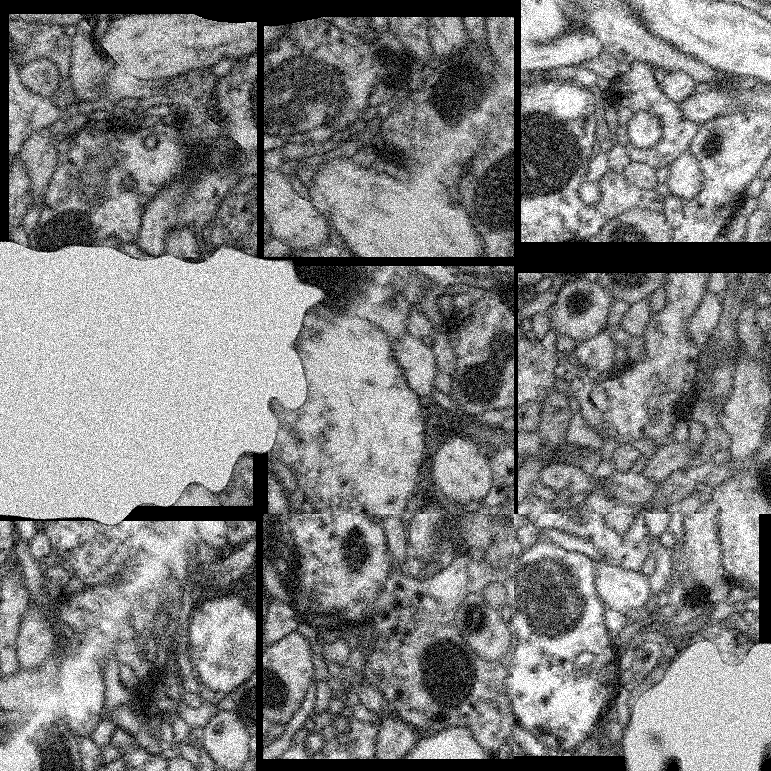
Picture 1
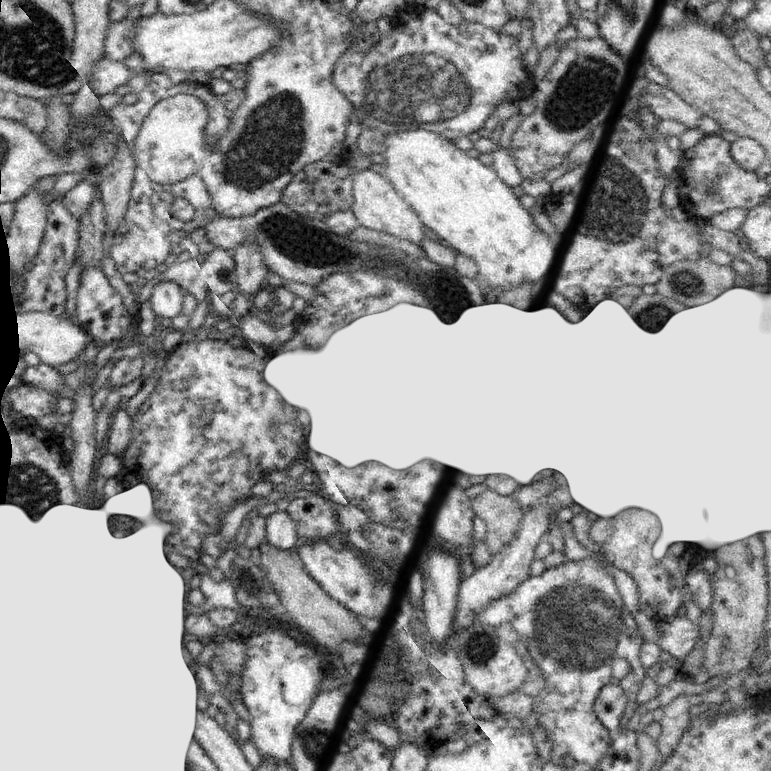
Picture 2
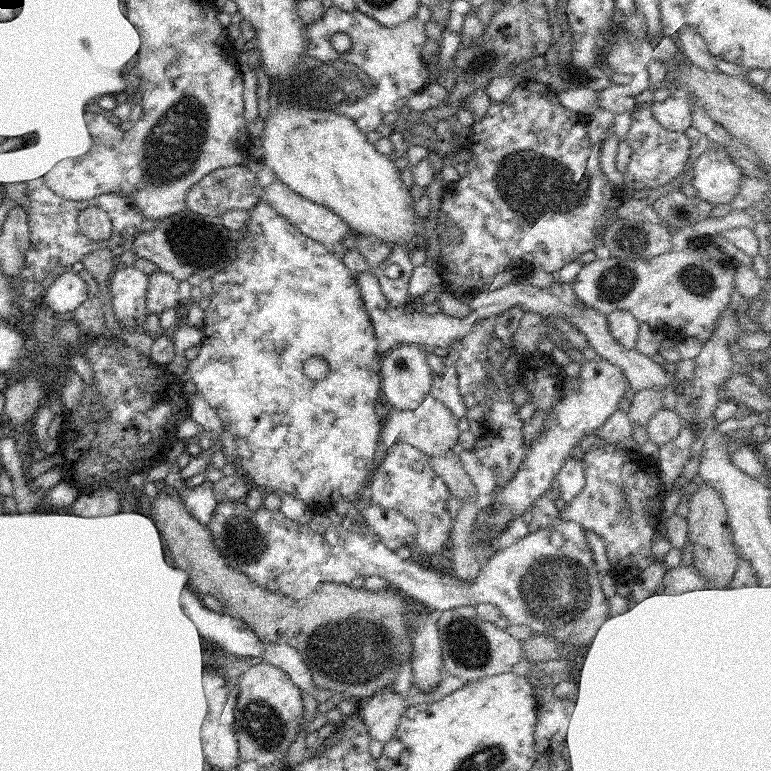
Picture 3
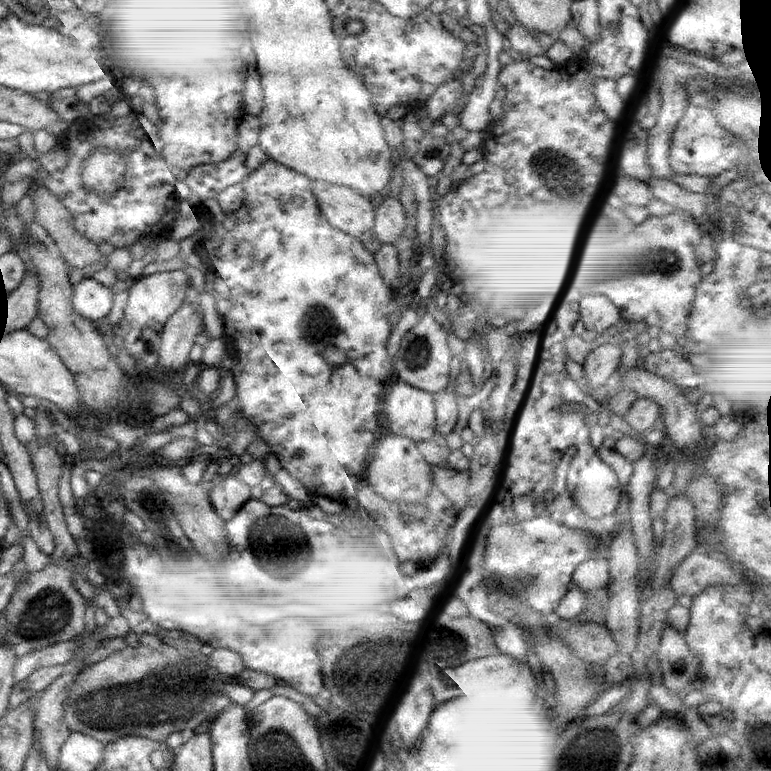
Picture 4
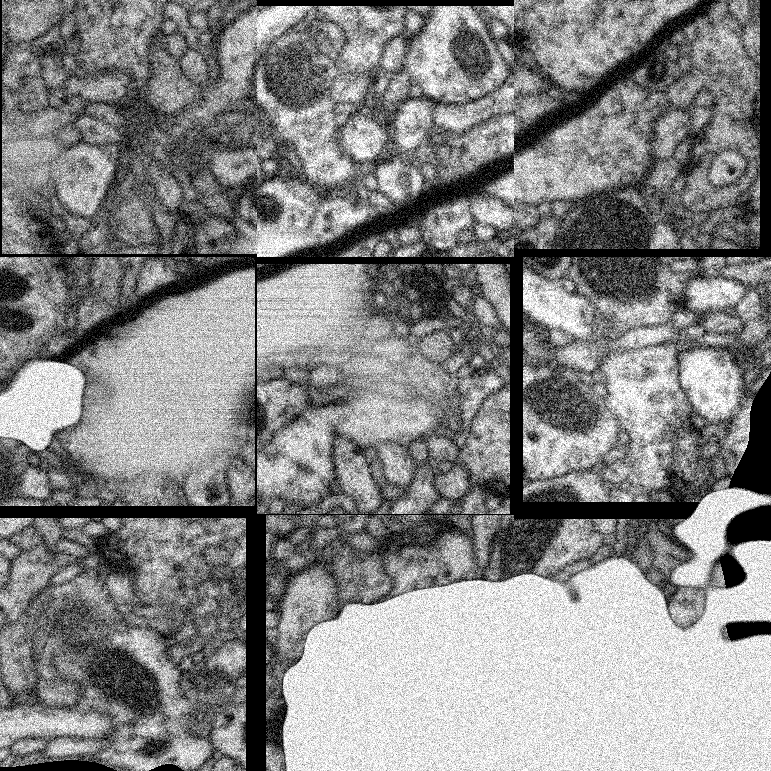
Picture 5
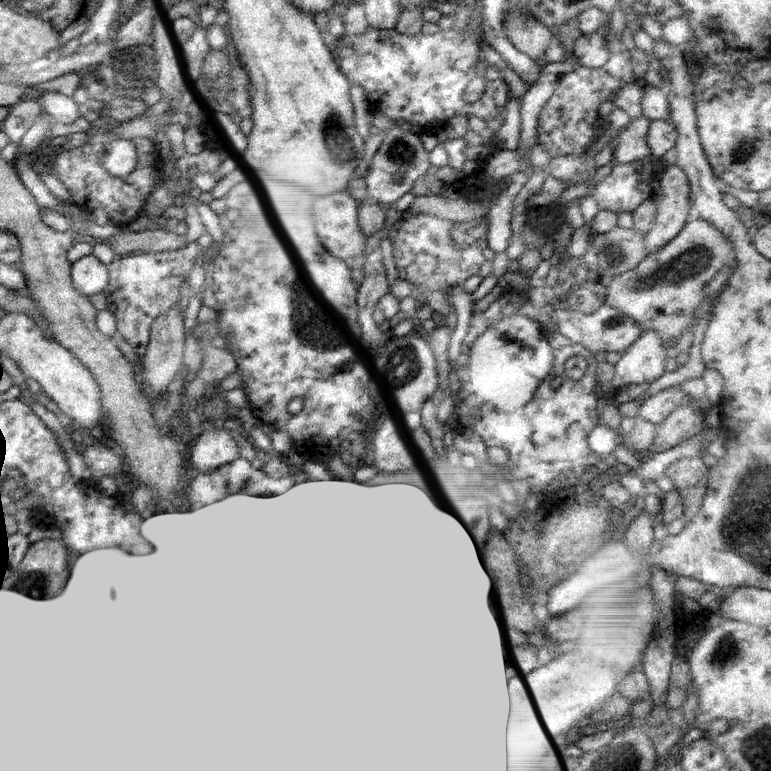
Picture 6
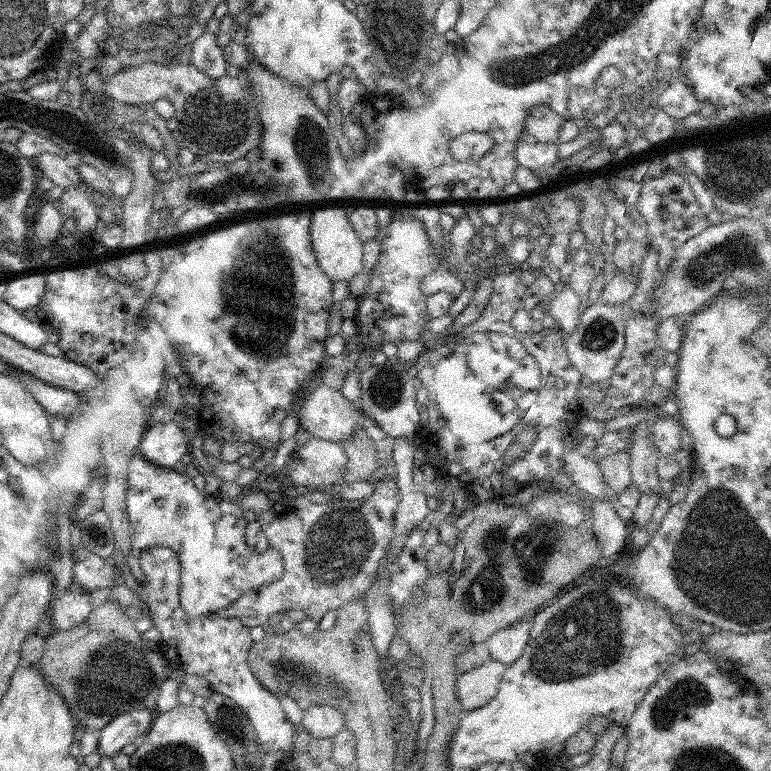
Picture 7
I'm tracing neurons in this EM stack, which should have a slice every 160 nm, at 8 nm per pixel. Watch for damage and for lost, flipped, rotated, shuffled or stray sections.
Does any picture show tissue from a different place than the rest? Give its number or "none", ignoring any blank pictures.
5

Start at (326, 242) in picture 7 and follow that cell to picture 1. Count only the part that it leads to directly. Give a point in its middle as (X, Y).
(293, 219)

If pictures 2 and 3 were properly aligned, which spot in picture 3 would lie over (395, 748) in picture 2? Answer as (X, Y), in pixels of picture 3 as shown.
(369, 716)

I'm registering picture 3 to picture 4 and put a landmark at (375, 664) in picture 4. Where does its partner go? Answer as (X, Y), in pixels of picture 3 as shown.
(352, 633)

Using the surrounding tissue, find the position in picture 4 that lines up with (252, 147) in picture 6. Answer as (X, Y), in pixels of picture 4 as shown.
(269, 128)

